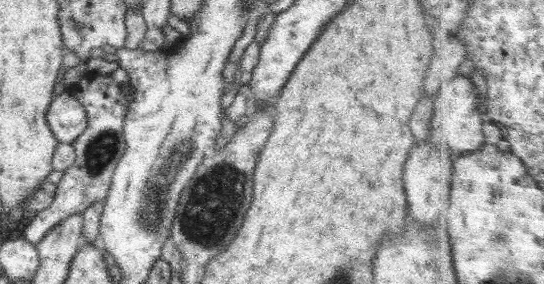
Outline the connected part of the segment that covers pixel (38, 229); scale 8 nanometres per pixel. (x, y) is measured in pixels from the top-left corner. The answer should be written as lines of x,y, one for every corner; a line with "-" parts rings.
111,75
83,78
80,83
70,85
67,89
84,107
87,114
87,127
71,144
76,153
76,160
63,172
50,206
39,210
23,230
23,238
34,245
37,245
49,230
68,216
82,214
95,202
105,202
111,188
114,169
126,150
123,124
130,101
129,93
123,91
121,85
114,81

